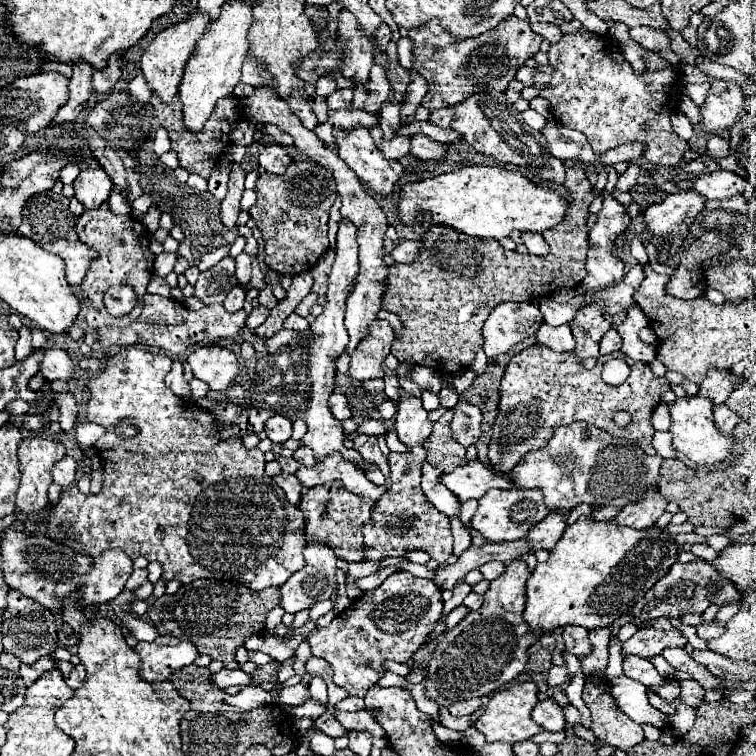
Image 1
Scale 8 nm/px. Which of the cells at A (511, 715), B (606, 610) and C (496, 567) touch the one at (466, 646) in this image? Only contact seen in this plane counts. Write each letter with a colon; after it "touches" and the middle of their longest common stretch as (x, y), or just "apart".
A: touches (500, 689)
B: touches (524, 608)
C: touches (500, 574)

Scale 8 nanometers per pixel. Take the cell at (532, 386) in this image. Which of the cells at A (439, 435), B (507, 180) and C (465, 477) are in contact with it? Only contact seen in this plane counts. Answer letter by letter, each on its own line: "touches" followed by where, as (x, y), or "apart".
A: apart
B: apart
C: touches (498, 470)

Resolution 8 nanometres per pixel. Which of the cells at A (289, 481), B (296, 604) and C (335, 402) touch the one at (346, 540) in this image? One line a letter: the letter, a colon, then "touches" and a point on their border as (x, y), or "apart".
A: touches (300, 497)
B: touches (327, 546)
C: apart

